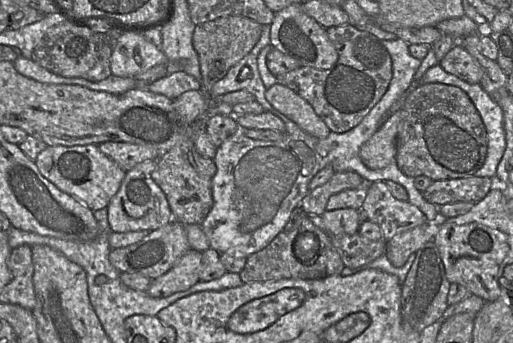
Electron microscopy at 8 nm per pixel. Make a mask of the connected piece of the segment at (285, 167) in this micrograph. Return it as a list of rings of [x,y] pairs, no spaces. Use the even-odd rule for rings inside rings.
[[[263,25],[260,39],[254,48],[212,86],[210,94],[211,97],[216,97],[246,90],[253,94],[265,111],[284,122],[285,131],[280,140],[262,141],[248,138],[242,130],[239,130],[217,147],[213,158],[217,168],[212,179],[213,207],[200,224],[209,239],[210,248],[219,254],[246,258],[265,248],[281,232],[294,209],[300,206],[301,200],[309,192],[311,179],[326,166],[331,166],[335,173],[356,172],[364,178],[366,184],[375,181],[394,181],[406,189],[408,201],[423,212],[427,221],[442,219],[439,216],[438,206],[424,199],[422,192],[415,188],[415,178],[402,173],[396,161],[383,169],[370,169],[360,158],[361,146],[384,123],[392,105],[411,90],[413,77],[421,65],[420,59],[410,55],[410,44],[403,39],[383,40],[382,43],[390,54],[393,70],[392,79],[383,97],[353,129],[345,133],[331,131],[326,138],[317,138],[303,131],[296,123],[275,109],[265,97],[266,88],[257,66],[259,53],[270,44],[270,25]],[[243,67],[250,68],[251,76],[239,81],[238,75]]]

